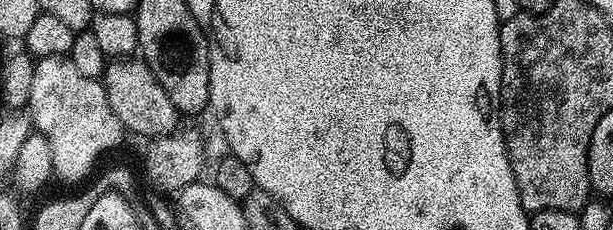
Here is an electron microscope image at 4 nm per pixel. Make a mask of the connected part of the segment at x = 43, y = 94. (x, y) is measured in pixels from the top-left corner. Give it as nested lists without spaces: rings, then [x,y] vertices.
[[[65,56],[41,57],[34,66],[28,116],[51,148],[53,176],[62,181],[82,181],[105,153],[122,141],[124,128],[109,106],[103,82],[80,75]]]

